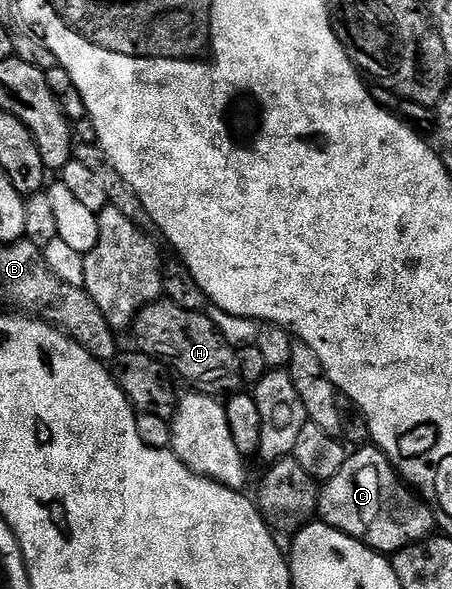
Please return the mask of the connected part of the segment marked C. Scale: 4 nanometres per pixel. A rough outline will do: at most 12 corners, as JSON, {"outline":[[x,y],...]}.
{"outline":[[377,447],[318,494],[321,524],[383,555],[424,541],[434,510]]}

